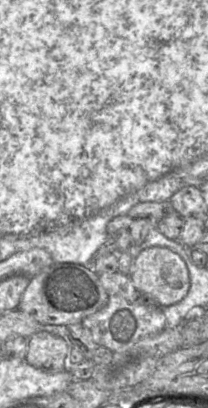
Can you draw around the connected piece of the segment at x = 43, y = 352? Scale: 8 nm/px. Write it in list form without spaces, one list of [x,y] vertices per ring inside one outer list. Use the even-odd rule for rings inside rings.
[[[43,329],[28,338],[25,360],[47,372],[69,371],[68,352],[69,345],[62,337]]]

